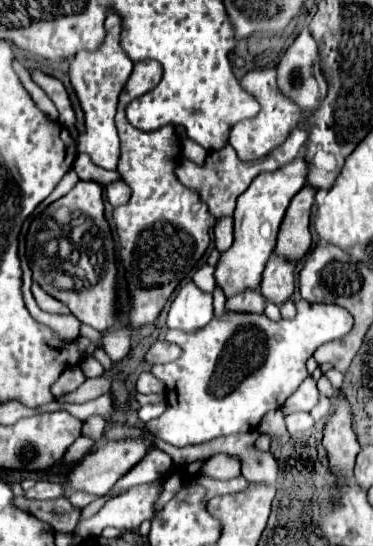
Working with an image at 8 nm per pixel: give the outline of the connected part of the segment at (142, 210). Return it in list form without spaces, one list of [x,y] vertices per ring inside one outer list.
[[[142,60],[134,64],[134,70],[120,94],[115,124],[118,130],[121,154],[122,180],[132,188],[132,198],[126,206],[114,210],[114,222],[120,238],[122,266],[126,270],[128,290],[132,294],[130,320],[132,328],[152,324],[162,312],[174,288],[194,270],[202,254],[210,244],[210,228],[216,224],[214,216],[200,196],[182,186],[174,176],[174,168],[180,162],[180,138],[174,126],[164,126],[154,132],[134,128],[126,120],[126,106],[134,98],[156,88],[162,78],[162,66],[154,60]]]

